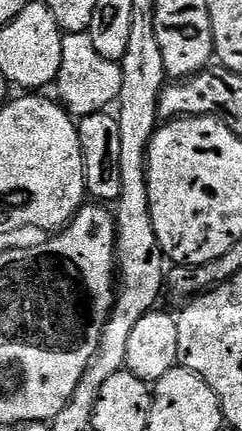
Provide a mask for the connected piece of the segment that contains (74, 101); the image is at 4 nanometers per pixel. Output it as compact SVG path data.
M67 33L63 39L62 66L56 80L59 102L73 118L89 117L107 110L119 100L122 89L122 73L115 61L104 60L94 48L88 33Z

